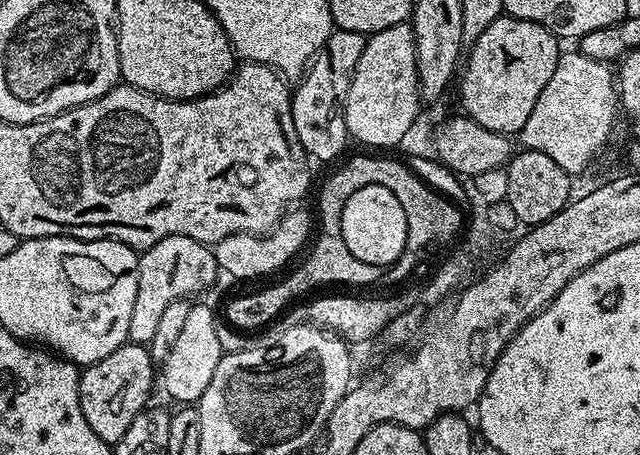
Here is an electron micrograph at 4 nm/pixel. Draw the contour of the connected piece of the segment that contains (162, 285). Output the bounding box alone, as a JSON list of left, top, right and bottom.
[127,235,221,345]

